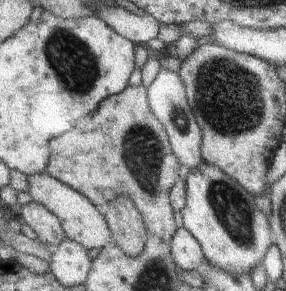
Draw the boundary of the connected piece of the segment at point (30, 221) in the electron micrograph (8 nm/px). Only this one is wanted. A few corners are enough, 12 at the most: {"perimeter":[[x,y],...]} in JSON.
{"perimeter":[[38,201],[21,205],[20,219],[42,245],[67,239],[61,220]]}

